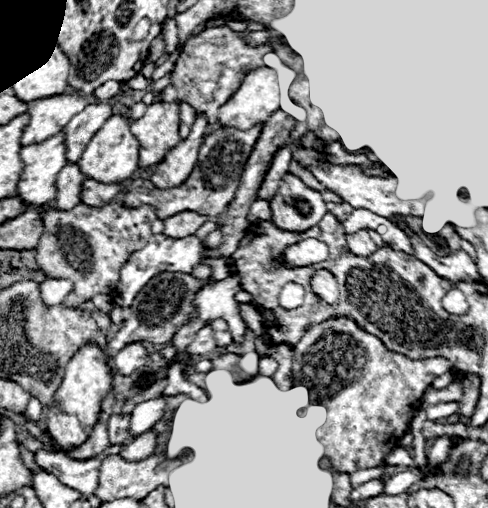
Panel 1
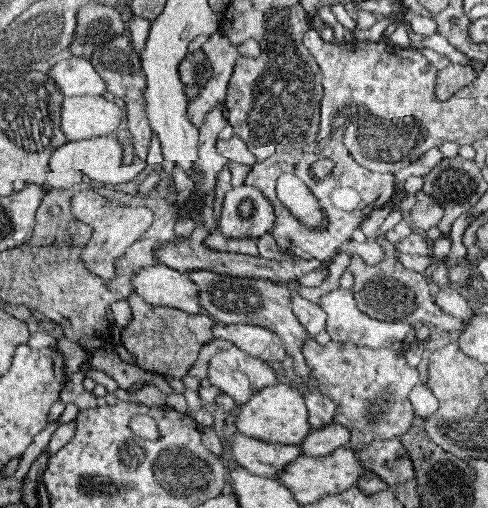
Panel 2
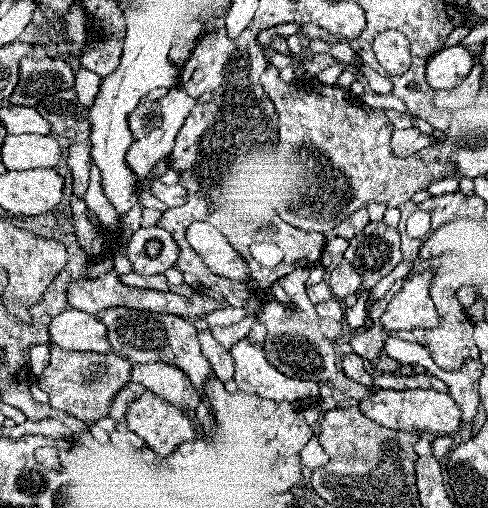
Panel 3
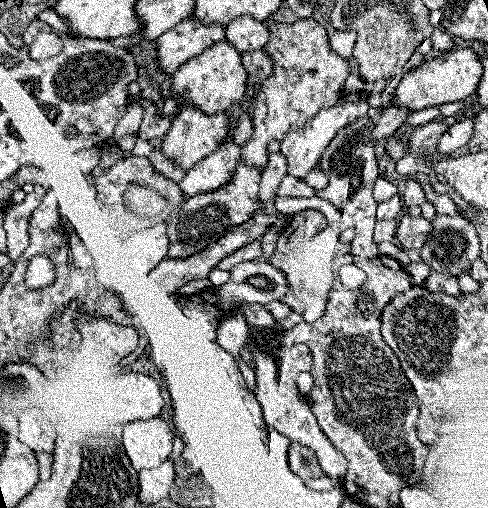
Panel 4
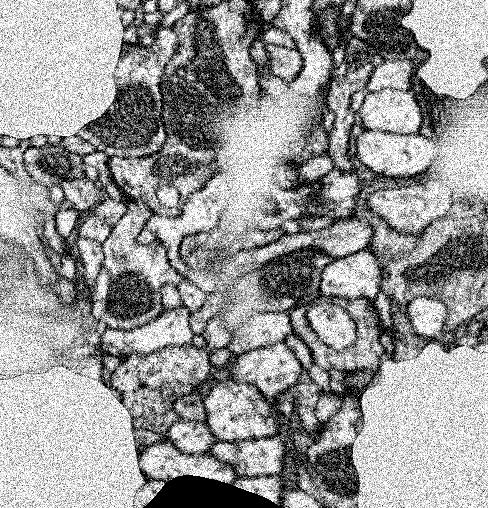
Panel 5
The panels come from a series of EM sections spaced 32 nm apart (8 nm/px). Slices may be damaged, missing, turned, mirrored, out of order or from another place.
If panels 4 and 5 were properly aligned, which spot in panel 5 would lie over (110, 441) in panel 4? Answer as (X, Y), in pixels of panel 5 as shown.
(438, 124)

